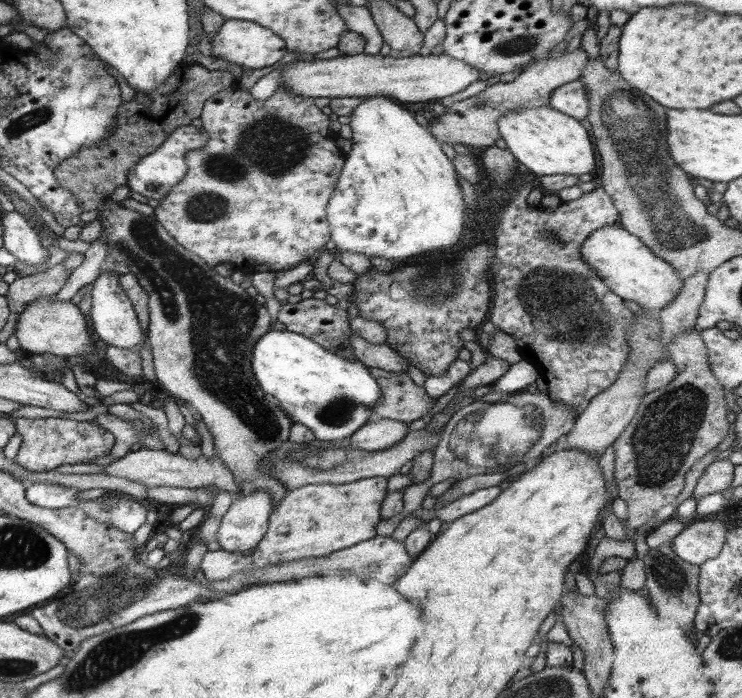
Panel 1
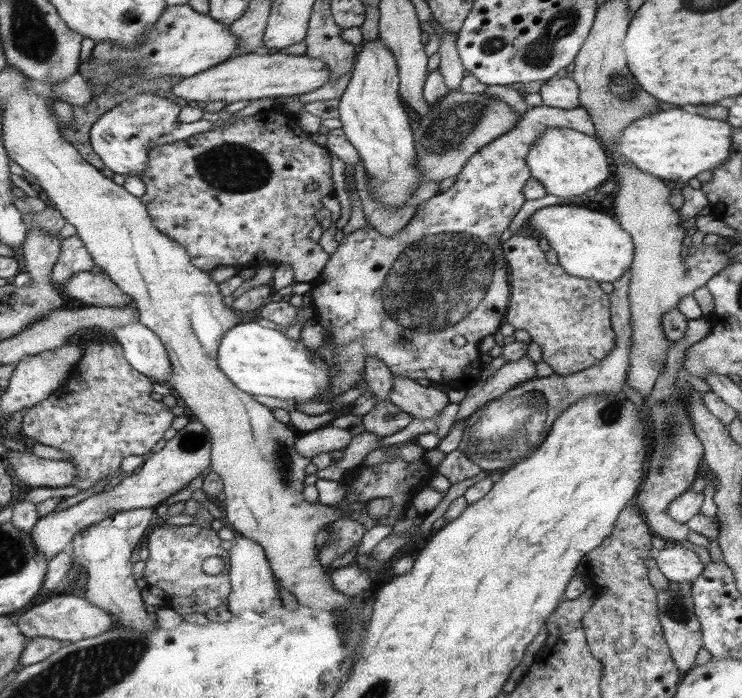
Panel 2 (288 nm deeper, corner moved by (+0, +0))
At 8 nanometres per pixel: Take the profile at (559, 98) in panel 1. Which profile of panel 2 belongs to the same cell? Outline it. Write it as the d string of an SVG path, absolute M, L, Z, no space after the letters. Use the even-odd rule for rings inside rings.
M549 78L537 94L549 108L579 108L579 86L573 78Z

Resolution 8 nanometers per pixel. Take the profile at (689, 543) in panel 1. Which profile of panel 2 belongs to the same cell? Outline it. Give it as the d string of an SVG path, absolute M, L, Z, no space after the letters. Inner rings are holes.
M683 544L655 552L655 562L661 574L673 582L693 582L705 570L705 564L697 558L697 554L687 550Z

